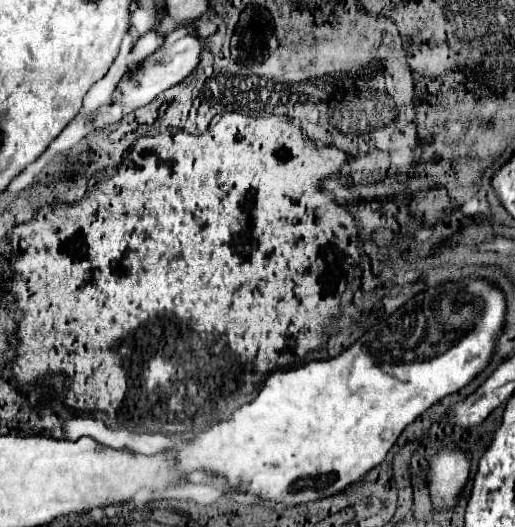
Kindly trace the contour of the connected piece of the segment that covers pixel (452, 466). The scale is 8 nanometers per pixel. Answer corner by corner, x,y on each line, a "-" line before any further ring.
453,447
439,451
431,459
429,471
429,489
431,499
437,509
451,509
467,481
469,475
469,457

